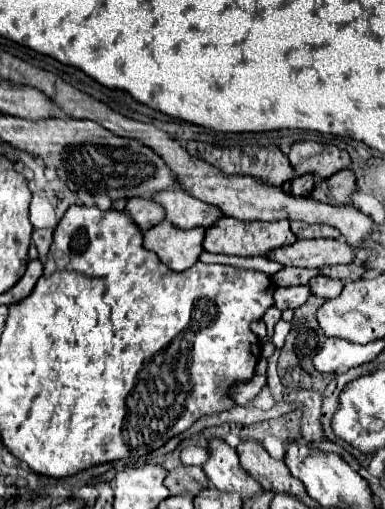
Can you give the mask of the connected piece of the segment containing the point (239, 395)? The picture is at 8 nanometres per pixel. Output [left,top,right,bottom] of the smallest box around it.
[233,359,267,405]

